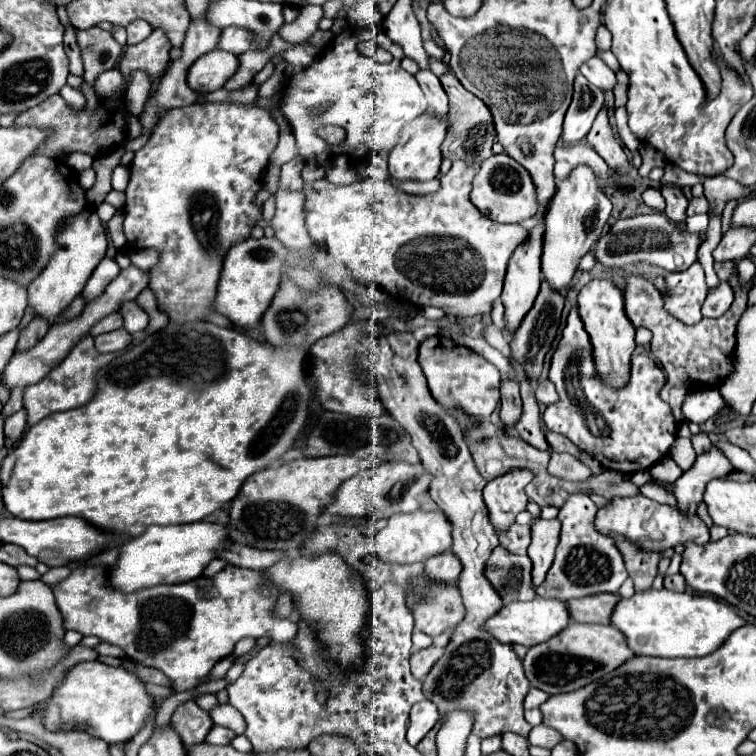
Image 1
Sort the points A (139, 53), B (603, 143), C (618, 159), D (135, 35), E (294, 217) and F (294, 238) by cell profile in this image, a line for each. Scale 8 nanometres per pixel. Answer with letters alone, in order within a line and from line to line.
A
B C
D
E F

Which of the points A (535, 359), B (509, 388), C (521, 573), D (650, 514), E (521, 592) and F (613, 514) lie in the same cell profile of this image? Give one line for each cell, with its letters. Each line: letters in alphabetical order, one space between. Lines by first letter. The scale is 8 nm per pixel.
A
B
C E
D F

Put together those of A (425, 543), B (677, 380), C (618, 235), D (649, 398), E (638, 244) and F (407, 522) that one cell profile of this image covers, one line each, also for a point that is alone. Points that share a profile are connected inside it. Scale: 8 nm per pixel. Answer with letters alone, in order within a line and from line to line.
A F
B
C E
D

